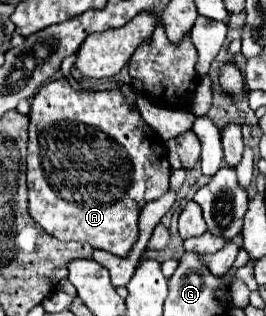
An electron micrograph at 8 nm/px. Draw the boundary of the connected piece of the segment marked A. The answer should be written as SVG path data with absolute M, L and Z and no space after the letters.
M66 78L54 80L44 84L38 94L32 98L30 104L30 128L28 128L28 212L34 218L36 224L42 226L44 232L48 232L50 236L58 238L58 240L82 240L88 242L92 248L98 250L106 250L110 254L116 256L126 256L132 248L132 244L138 240L138 214L140 214L140 204L146 204L146 200L156 200L160 198L168 188L170 188L170 164L168 164L168 150L166 150L166 142L142 120L138 106L130 106L130 102L126 102L126 98L122 98L122 90L114 88L114 90L86 90L86 92L78 92L70 86L70 82Z

